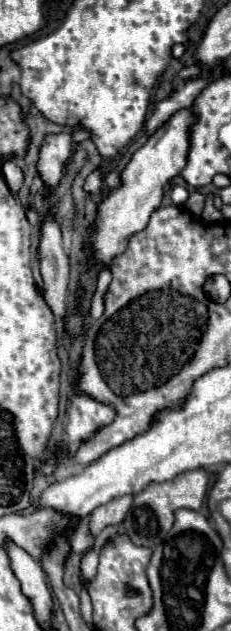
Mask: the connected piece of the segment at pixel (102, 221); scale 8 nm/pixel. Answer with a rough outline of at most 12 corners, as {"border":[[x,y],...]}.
{"border":[[196,114],[168,118],[98,208],[92,248],[110,264],[186,166]]}

